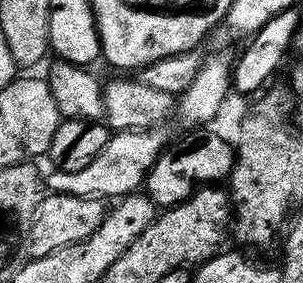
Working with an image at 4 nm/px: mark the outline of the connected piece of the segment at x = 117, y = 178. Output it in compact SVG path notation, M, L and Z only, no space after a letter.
M161 126L152 127L145 131L120 131L111 134L110 140L92 157L84 169L76 173L68 173L57 169L48 175L48 187L51 192L60 195L92 195L95 197L121 197L133 195L143 186L150 166L158 160L158 154L167 146L168 138L162 132Z

